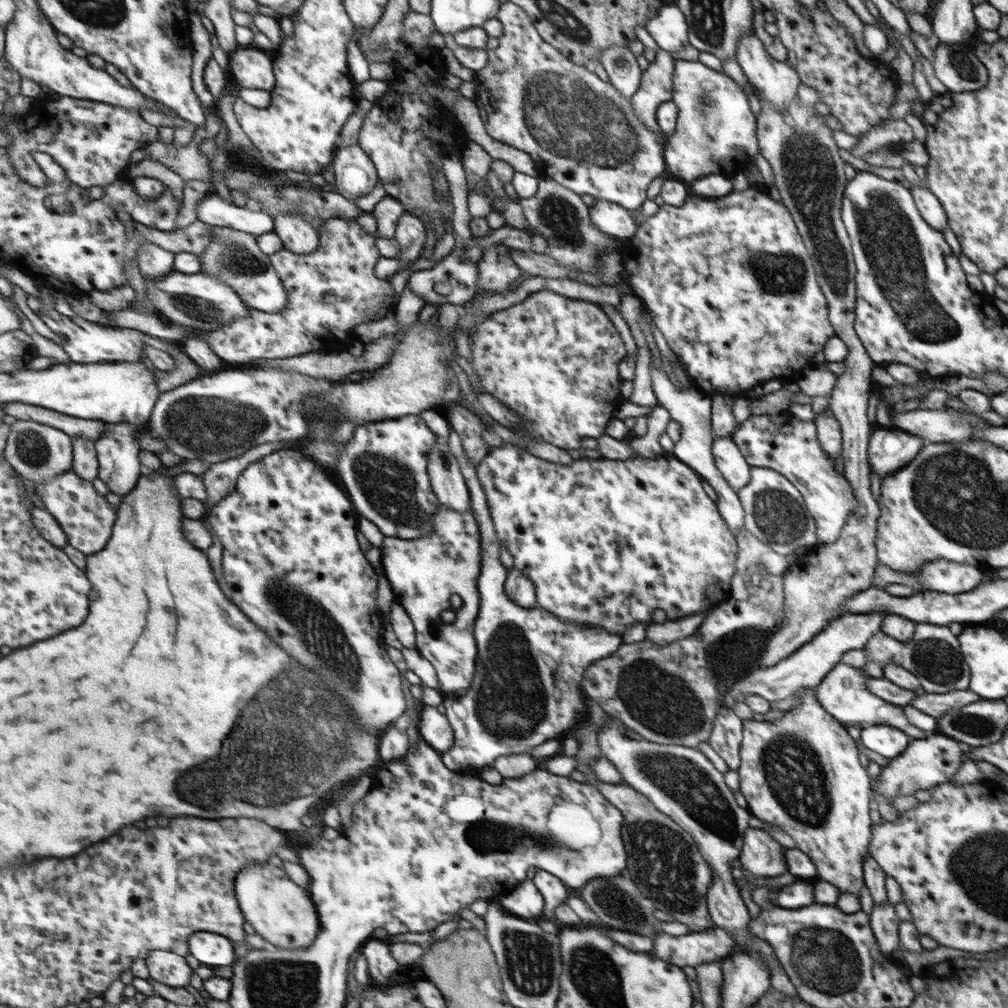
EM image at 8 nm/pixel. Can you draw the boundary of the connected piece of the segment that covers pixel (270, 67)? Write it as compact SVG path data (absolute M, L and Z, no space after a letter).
M254 46L238 48L230 55L233 77L239 86L273 92L276 87L274 60Z

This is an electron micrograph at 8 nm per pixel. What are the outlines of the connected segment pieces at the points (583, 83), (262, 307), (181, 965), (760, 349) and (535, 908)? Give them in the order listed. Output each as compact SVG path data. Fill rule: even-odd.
M509 1L502 2L494 17L501 24L502 34L501 37L498 38L497 47L488 50L489 62L485 68L477 72L476 79L481 88L477 98L485 105L487 112L489 112L485 124L487 132L493 137L493 140L497 140L497 142L502 142L503 144L507 144L507 146L513 146L513 148L525 152L525 154L530 156L534 168L538 170L539 174L554 180L557 184L564 186L567 190L579 196L587 194L587 196L591 196L594 199L618 204L628 211L634 211L639 208L639 205L647 198L649 183L660 176L661 172L665 170L663 155L665 137L660 133L652 132L652 129L648 128L647 125L635 115L635 111L632 108L632 100L617 91L612 81L605 80L605 76L597 76L597 72L594 72L593 67L587 68L583 65L577 65L571 60L567 60L556 48L553 48L553 46L547 44L547 41L539 37L533 24L531 24L530 18L525 14L525 11L520 5L513 4Z
M213 227L211 241L200 256L202 271L224 280L251 309L266 313L281 312L288 307L289 294L271 258L261 250L258 238L241 230Z
M153 950L146 958L149 976L171 987L184 987L191 984L193 968L180 953Z
M749 186L743 191L732 190L729 194L719 198L699 197L689 194L684 203L679 207L666 204L658 207L657 212L646 218L629 239L629 243L637 250L637 260L641 264L653 262L653 268L639 270L639 274L631 274L627 278L627 284L634 296L642 302L648 311L655 328L661 332L671 352L677 357L677 362L685 371L693 387L703 392L704 390L747 390L759 382L765 382L765 374L771 372L773 376L785 376L788 380L796 378L797 370L803 370L807 366L807 360L813 356L813 352L819 352L824 344L834 335L833 327L828 321L829 306L825 306L823 290L816 280L815 266L811 265L811 258L807 248L797 233L795 222L792 220L788 209L771 199L769 194L760 193Z
M531 880L521 882L511 894L502 895L497 902L506 913L515 914L518 918L533 920L533 916L539 916L544 910L544 899Z

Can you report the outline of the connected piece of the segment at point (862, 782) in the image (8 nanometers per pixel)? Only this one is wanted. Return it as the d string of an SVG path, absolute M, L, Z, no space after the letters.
M813 687L806 690L798 691L792 698L797 697L796 705L784 712L780 719L774 720L772 723L756 722L745 720L743 722L743 742L740 744L740 767L737 768L736 774L739 780L739 791L744 796L746 808L752 816L759 818L763 822L768 822L773 827L779 827L786 832L797 845L797 849L808 856L808 859L816 867L816 879L827 881L829 884L836 886L840 893L848 892L853 896L859 896L859 890L864 886L863 864L864 859L868 856L868 848L871 846L872 826L869 826L869 776L863 770L863 766L857 760L857 748L853 746L853 740L847 736L845 727L840 722L825 712L823 706L817 701L817 696Z

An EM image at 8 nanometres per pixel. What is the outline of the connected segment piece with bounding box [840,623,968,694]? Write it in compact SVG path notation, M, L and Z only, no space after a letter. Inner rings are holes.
M916 623L913 636L905 642L899 642L879 630L875 635L871 636L863 648L844 652L844 654L841 655L840 662L852 665L854 668L862 668L868 658L876 662L880 667L883 667L884 664L898 664L905 670L908 670L917 677L925 693L941 694L941 692L943 692L943 694L945 694L945 692L949 692L949 690L958 691L968 689L968 666L959 650L956 636L950 633L947 625L935 626L933 624Z

